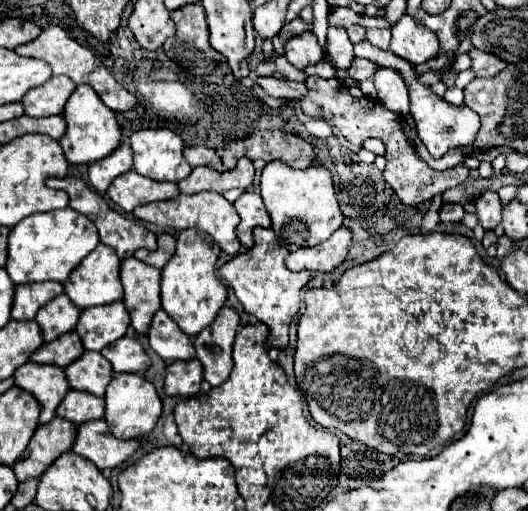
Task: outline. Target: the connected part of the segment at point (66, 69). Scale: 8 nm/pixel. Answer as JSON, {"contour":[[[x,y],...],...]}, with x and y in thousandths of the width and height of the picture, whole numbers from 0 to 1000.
{"contour":[[[98,47],[98,51],[83,55],[80,67],[76,67],[68,78],[61,78],[61,82],[30,94],[30,106],[34,106],[34,110],[53,110],[53,114],[87,117],[87,121],[95,125],[95,133],[98,133],[102,145],[121,145],[121,149],[136,153],[140,164],[170,164],[170,168],[182,176],[182,184],[189,188],[189,196],[193,196],[208,215],[216,215],[216,219],[239,219],[239,215],[246,215],[246,211],[258,204],[258,188],[246,184],[239,172],[231,172],[231,168],[216,157],[216,149],[208,145],[208,137],[205,137],[167,94],[152,90],[140,74],[133,74],[129,63],[125,63],[121,55],[114,55],[114,51],[102,51],[102,47]]]}

